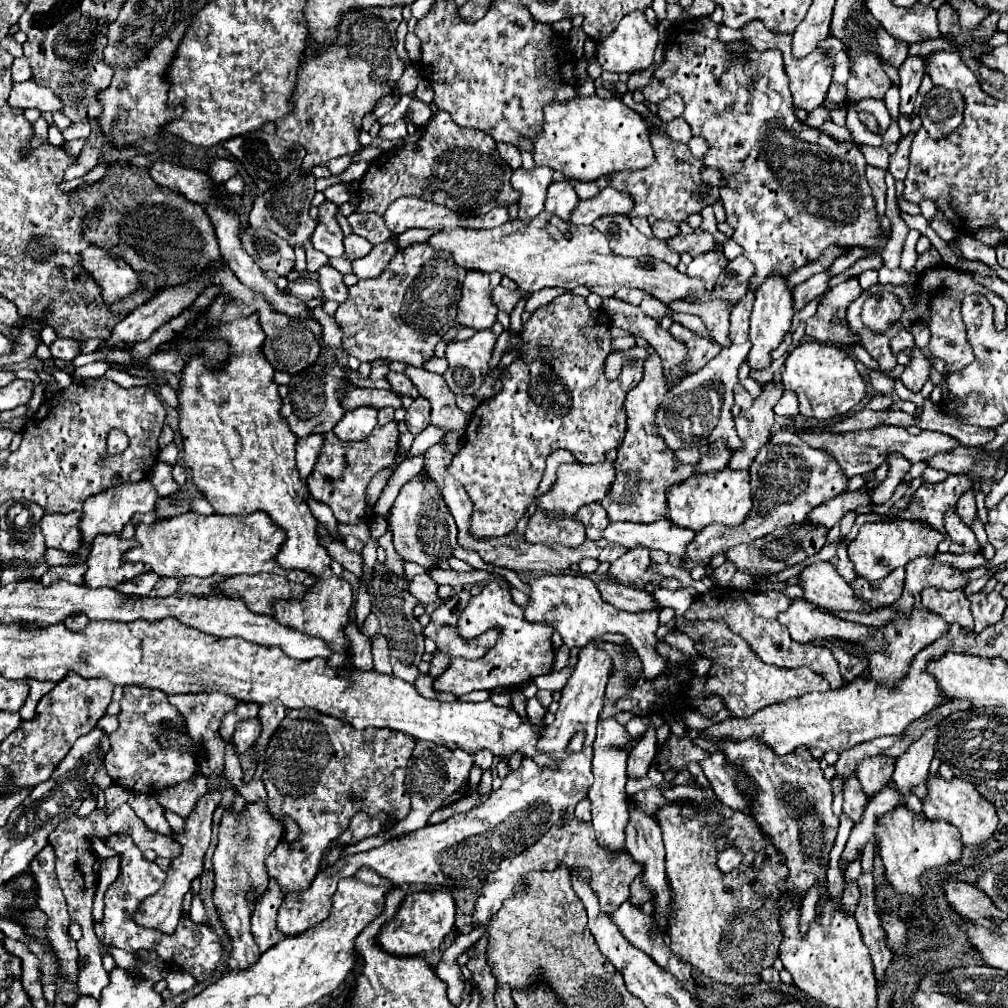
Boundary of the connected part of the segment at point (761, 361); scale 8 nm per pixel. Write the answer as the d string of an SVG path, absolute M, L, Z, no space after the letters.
M769 276L769 280L765 280L765 284L761 284L757 288L757 300L751 312L751 350L747 356L747 364L751 368L751 372L759 372L771 366L771 352L783 342L787 330L791 328L791 318L793 318L793 304L791 304L791 290L785 286L783 276Z

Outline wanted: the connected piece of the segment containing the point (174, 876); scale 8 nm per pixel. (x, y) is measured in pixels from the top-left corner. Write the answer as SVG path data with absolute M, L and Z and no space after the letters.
M213 792L213 794L205 794L197 800L197 808L193 810L193 814L185 820L185 832L183 834L173 834L175 840L181 844L183 852L181 856L177 856L169 870L167 870L167 880L165 880L165 886L161 888L161 892L145 898L141 902L141 908L137 910L137 922L141 926L151 926L151 928L157 928L161 932L173 932L177 922L179 922L179 916L181 916L181 902L183 902L183 896L185 892L191 888L191 880L197 878L201 872L203 872L203 858L205 858L205 852L209 848L209 842L211 842L211 816L217 808L217 804L221 802L221 794L219 792Z

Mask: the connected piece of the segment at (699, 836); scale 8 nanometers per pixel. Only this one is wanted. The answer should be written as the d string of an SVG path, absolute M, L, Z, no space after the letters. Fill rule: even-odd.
M701 802L697 806L699 816L693 820L685 820L677 812L677 806L665 806L661 812L657 812L657 822L663 830L667 852L665 870L669 872L673 894L677 896L677 920L673 920L671 928L671 950L681 958L681 962L693 966L697 972L709 976L715 982L741 990L761 982L761 972L771 968L779 958L779 946L783 942L779 900L785 896L783 886L787 884L789 868L785 864L785 856L775 848L771 838L761 832L761 826L753 816L745 816L741 812L733 812L729 806L711 802ZM725 844L737 844L737 848L745 852L745 860L739 864L739 868L727 874L717 868L717 852L725 848Z

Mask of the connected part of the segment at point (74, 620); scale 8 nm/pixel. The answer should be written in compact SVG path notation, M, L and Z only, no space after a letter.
M75 614L75 616L71 616L71 618L65 620L65 626L67 626L69 630L77 630L77 632L85 630L87 624L89 624L89 618L87 618L85 614Z

